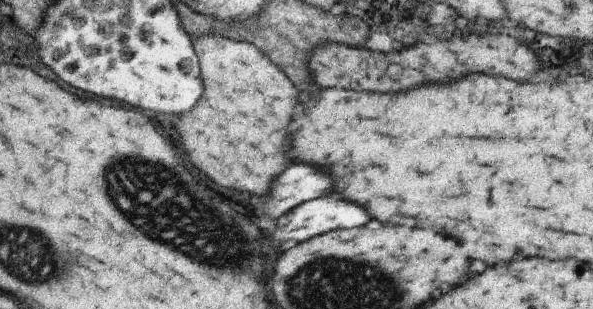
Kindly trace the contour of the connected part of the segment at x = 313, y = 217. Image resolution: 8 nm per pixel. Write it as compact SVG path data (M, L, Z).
M329 195L329 197L319 197L319 199L311 199L303 205L297 205L289 211L289 219L287 219L287 213L277 219L277 231L273 233L273 241L271 243L283 243L283 241L295 241L295 243L301 243L305 241L307 237L315 237L315 235L321 235L329 229L351 229L351 227L361 227L369 221L369 215L363 207L355 205L355 203L349 203L349 201L343 201L343 199L337 199L335 195Z

